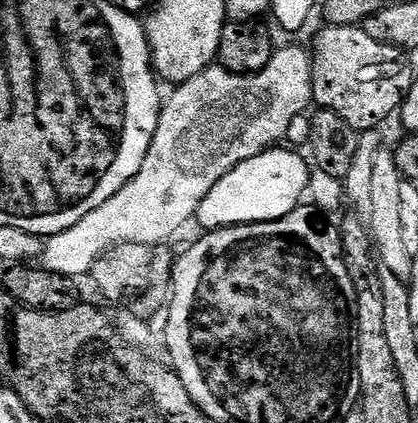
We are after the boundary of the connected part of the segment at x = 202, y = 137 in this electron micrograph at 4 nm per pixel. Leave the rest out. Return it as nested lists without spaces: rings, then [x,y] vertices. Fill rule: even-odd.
[[[305,45],[275,49],[264,69],[255,74],[233,74],[220,65],[212,64],[192,76],[192,80],[177,83],[171,90],[174,91],[170,99],[161,103],[156,132],[140,172],[136,172],[132,181],[124,184],[116,196],[104,200],[100,208],[88,212],[88,216],[72,224],[72,228],[45,239],[40,255],[41,269],[57,274],[63,274],[65,270],[79,270],[86,276],[103,252],[122,242],[135,242],[151,248],[166,244],[189,218],[191,221],[197,215],[204,196],[212,192],[212,188],[229,170],[244,160],[252,160],[252,156],[277,147],[286,137],[288,124],[292,124],[296,116],[307,113],[306,105],[311,105],[314,96],[310,52]]]

